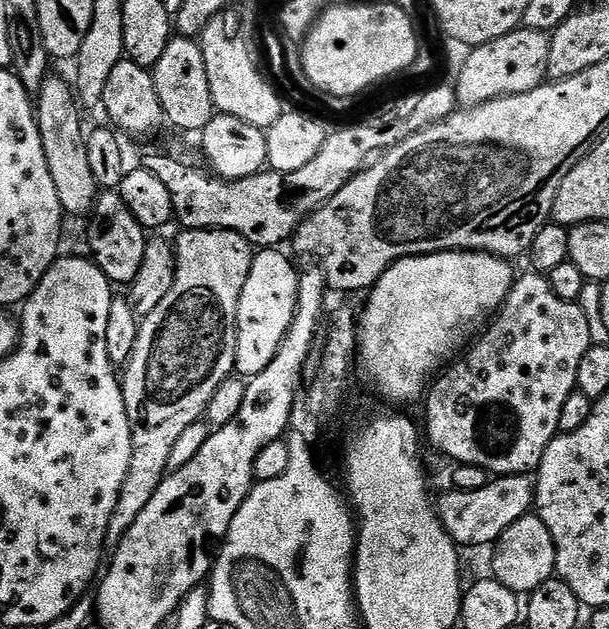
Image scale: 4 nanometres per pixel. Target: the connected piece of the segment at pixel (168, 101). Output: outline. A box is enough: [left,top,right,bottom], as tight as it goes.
[151,35,217,133]

